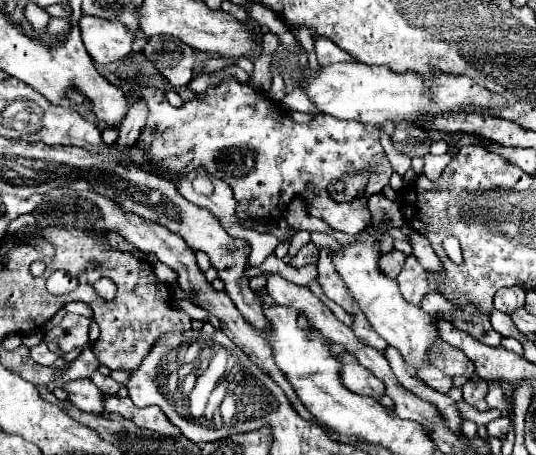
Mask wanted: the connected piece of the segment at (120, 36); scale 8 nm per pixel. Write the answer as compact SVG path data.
M82 16L80 34L82 34L82 42L88 54L98 64L110 64L132 52L134 38L128 34L124 24L116 20Z

